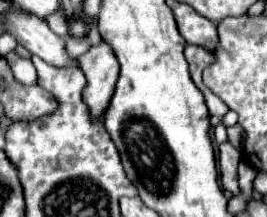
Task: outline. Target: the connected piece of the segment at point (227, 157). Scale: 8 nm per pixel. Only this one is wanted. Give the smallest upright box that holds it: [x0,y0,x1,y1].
[218,142,240,194]

